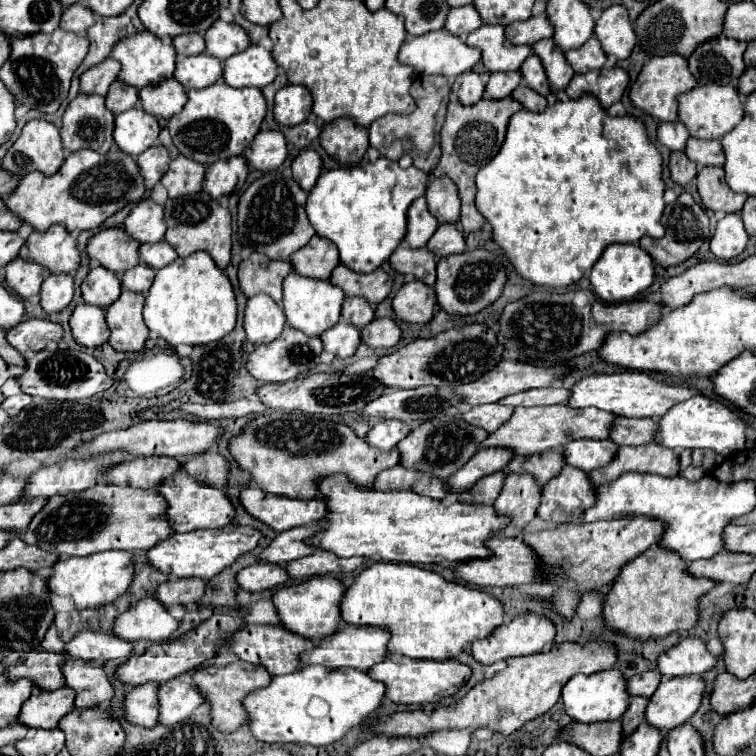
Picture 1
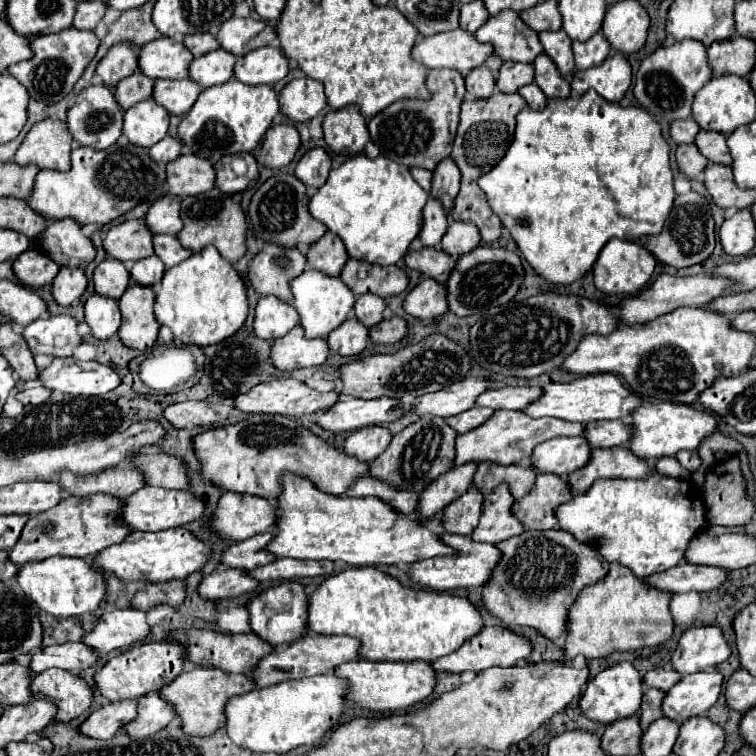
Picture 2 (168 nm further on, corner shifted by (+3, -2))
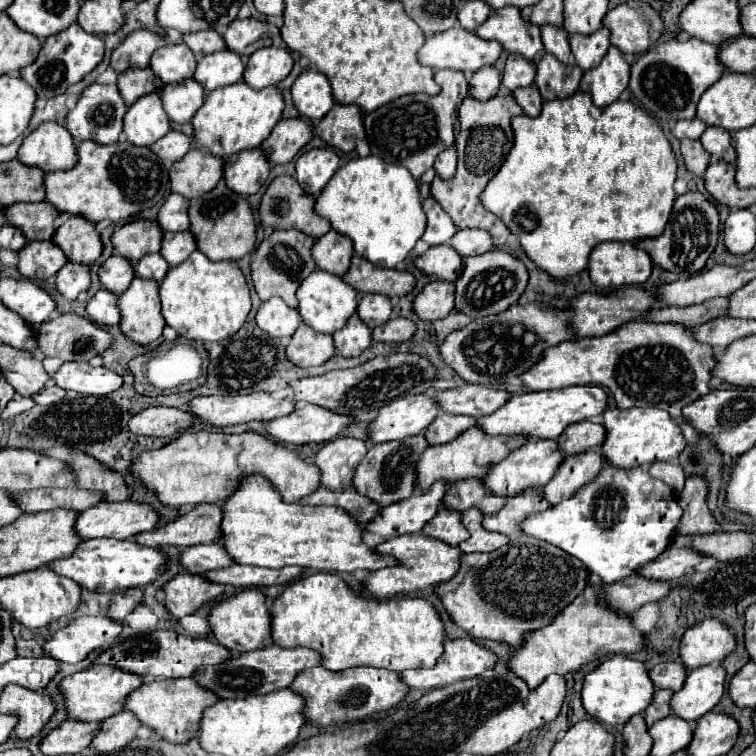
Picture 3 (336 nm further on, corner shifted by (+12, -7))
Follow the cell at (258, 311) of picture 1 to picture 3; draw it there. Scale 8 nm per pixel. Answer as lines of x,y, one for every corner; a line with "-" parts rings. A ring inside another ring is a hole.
272,297
262,303
256,315
256,323
272,337
292,337
302,323
302,317
298,309
288,307
280,297

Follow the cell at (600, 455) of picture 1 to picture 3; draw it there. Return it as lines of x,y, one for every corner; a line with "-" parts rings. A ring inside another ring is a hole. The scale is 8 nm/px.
526,441
522,447
514,449
506,459
502,459
500,463
492,465
488,475
482,479
482,485
484,489
490,493
490,495
496,495
496,497
514,497
530,487
544,487
544,483
548,483
560,463
562,455
556,447
556,441

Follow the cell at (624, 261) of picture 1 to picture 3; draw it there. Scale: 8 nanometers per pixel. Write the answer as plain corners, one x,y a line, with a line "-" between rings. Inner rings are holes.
608,241
590,255
590,277
602,289
642,285
652,273
648,251
620,241

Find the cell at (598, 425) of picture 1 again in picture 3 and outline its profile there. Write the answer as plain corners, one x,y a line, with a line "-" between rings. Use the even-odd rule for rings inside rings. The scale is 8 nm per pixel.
470,427
464,431
458,439
444,443
444,445
430,445
416,461
416,487
422,491
428,491
428,487
434,481
446,481
446,483
456,483
462,479
482,479
484,471
492,467
492,463
498,463
508,455
508,451
514,451
524,443
526,439
504,439
502,435
484,435
482,431
476,431
476,427

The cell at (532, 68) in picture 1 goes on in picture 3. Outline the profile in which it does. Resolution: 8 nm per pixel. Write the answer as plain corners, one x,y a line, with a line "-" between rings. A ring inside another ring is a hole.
546,53
536,63
536,81
534,83
540,89
540,95
544,101
566,99
578,91
582,75
584,75
584,71
578,65
558,63
556,57

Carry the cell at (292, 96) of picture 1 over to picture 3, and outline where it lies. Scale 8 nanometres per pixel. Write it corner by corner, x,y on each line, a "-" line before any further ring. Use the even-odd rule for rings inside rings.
304,71
292,85
292,99
300,115
310,121
318,121
326,115
326,111
334,105
334,97
330,95
330,81
320,71

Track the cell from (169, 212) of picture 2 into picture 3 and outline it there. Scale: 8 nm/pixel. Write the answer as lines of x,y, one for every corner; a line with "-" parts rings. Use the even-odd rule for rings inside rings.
172,193
166,199
166,203
160,207
160,213
158,213
160,227
164,231
186,231
190,227
188,207
190,207
190,201
186,197

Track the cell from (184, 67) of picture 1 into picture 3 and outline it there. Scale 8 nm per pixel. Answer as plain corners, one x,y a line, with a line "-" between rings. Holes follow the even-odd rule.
226,49
226,51
204,55
196,67
194,79
202,87
206,87
206,91
212,91
242,81
244,69
246,69
244,59
238,53

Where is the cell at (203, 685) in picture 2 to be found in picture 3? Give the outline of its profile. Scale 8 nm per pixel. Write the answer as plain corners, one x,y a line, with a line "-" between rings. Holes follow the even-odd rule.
158,679
158,681
146,681
132,693
128,693
128,699
124,701
124,711
130,711
138,717
138,721
156,731
158,737
162,737
168,743
186,743
190,737
198,733
200,727
200,715
206,707
216,703
216,695
208,695
208,691
196,687
196,679

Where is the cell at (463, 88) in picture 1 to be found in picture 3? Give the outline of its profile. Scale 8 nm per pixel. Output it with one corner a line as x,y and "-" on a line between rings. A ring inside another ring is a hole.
482,67
480,71
474,73
474,77
470,79
470,95
474,99
492,99
502,83
502,73
494,67

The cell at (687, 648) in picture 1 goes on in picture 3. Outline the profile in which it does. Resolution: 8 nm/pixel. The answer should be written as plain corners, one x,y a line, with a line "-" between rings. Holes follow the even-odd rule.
704,619
690,627
680,641
680,657
686,669
720,663
736,647
736,635
718,619

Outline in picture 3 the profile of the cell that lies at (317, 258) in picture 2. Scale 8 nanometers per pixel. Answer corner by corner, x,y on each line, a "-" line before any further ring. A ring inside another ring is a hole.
328,231
324,237
316,239
312,247
312,257
316,259
316,265
340,277
348,271
352,255
352,241
338,231

